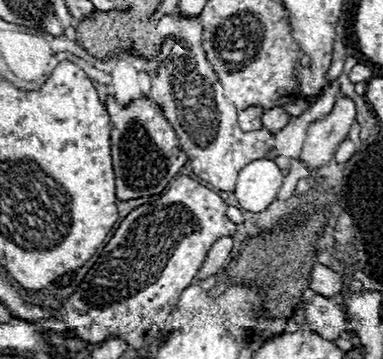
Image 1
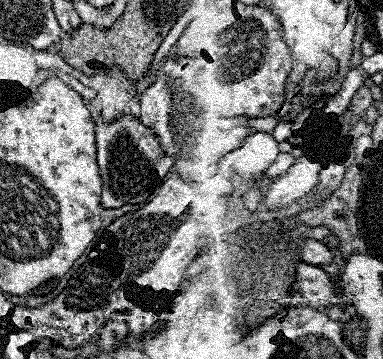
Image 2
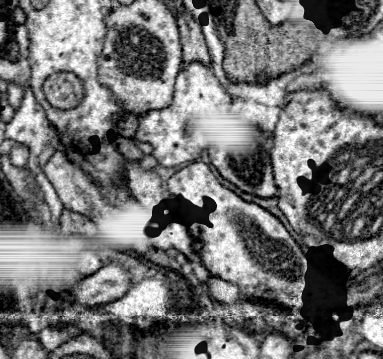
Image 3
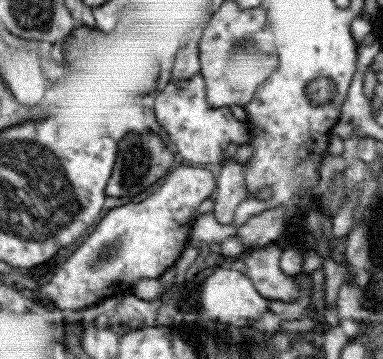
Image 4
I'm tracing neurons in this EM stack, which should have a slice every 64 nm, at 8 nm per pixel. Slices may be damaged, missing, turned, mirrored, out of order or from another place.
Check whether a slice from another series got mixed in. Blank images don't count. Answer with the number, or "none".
none

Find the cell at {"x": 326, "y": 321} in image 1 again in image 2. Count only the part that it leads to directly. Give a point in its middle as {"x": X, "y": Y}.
{"x": 312, "y": 283}

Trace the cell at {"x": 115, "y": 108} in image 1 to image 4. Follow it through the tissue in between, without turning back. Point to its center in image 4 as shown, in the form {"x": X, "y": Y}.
{"x": 142, "y": 158}

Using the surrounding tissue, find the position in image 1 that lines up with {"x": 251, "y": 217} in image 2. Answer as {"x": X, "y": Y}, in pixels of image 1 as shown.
{"x": 254, "y": 244}

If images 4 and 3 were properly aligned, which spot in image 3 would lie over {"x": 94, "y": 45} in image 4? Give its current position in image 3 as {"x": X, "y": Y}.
{"x": 288, "y": 45}

